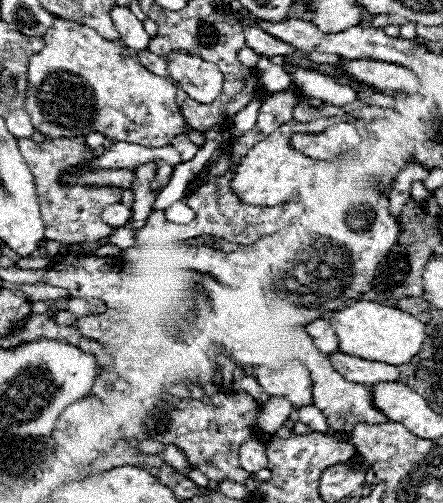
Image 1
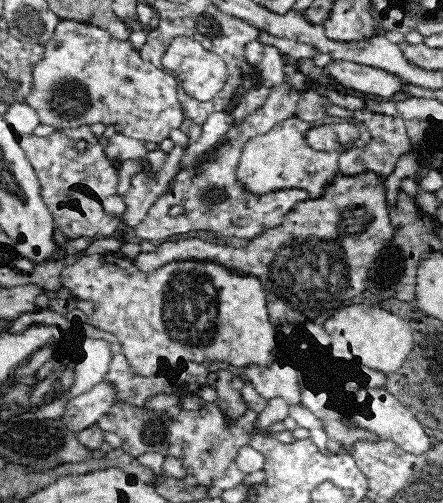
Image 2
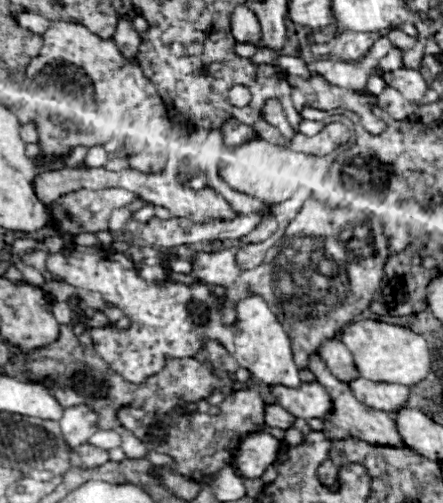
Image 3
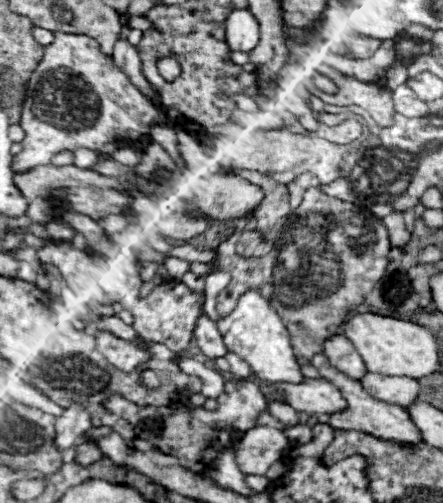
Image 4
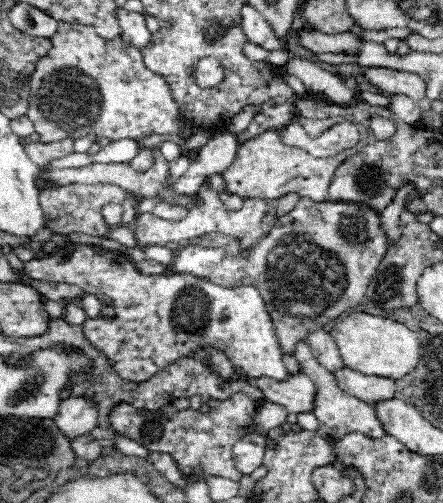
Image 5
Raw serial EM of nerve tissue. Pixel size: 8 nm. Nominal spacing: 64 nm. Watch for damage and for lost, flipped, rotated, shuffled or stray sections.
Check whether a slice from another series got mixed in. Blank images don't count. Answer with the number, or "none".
none

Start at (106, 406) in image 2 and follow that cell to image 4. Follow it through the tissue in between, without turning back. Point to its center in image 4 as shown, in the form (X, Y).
(76, 420)

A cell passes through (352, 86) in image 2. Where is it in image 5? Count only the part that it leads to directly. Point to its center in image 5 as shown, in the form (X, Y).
(394, 82)

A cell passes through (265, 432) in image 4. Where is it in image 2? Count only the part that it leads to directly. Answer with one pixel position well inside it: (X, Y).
(249, 460)

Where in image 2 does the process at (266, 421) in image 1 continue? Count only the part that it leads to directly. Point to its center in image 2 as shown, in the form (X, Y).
(276, 411)

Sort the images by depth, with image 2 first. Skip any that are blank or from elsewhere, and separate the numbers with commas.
2, 1, 5, 3, 4

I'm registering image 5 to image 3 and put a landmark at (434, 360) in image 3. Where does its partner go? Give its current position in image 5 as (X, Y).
(427, 357)

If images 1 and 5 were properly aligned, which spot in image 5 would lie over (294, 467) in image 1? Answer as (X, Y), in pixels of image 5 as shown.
(289, 468)

